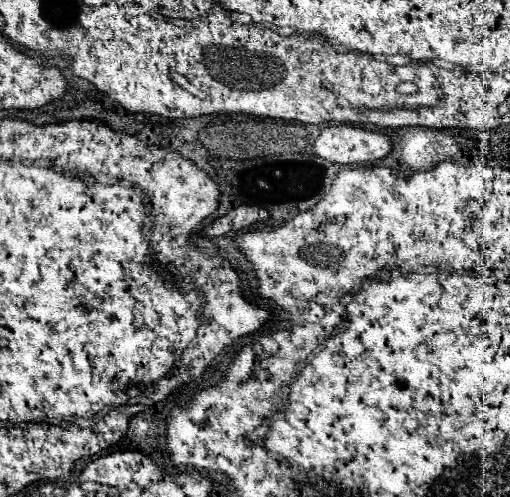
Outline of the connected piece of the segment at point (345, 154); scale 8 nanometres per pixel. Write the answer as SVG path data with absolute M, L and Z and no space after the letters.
M328 126L314 142L316 156L336 164L372 164L390 152L390 140L372 130L354 126Z

